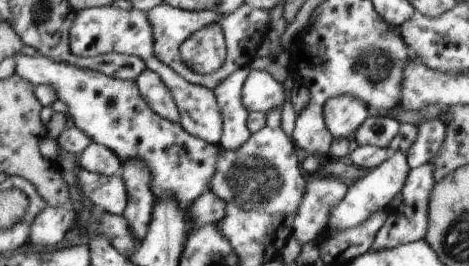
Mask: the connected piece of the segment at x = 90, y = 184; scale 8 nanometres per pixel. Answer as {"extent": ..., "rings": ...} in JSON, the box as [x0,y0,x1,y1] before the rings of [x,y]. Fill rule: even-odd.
{"extent":[78,167,128,215],"rings":[[[84,167],[78,170],[78,186],[93,205],[115,215],[123,215],[128,208],[128,192],[123,177],[118,174],[106,176],[88,172]]]}

